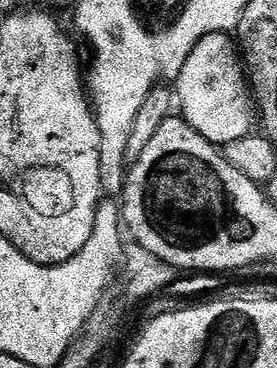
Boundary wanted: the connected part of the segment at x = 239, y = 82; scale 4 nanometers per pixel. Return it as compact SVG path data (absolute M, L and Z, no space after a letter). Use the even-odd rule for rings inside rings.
M229 33L204 36L192 48L176 79L176 102L187 124L219 148L255 133L256 102L239 47Z

